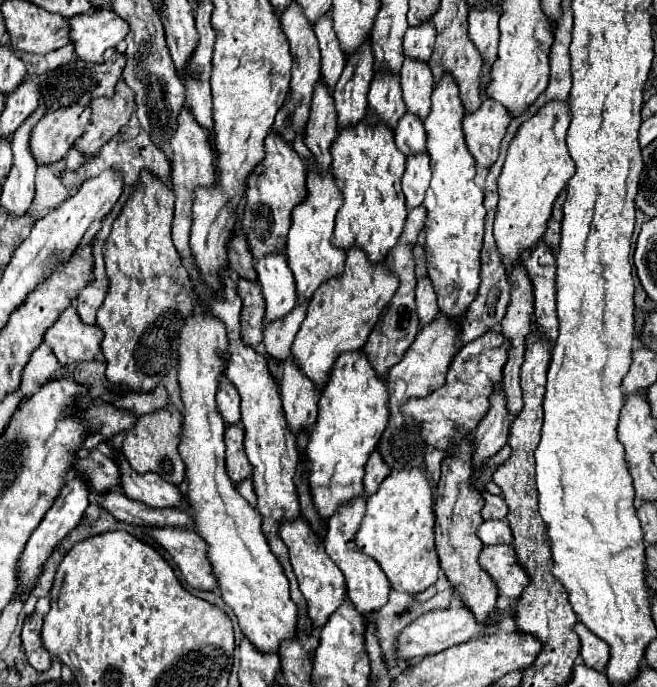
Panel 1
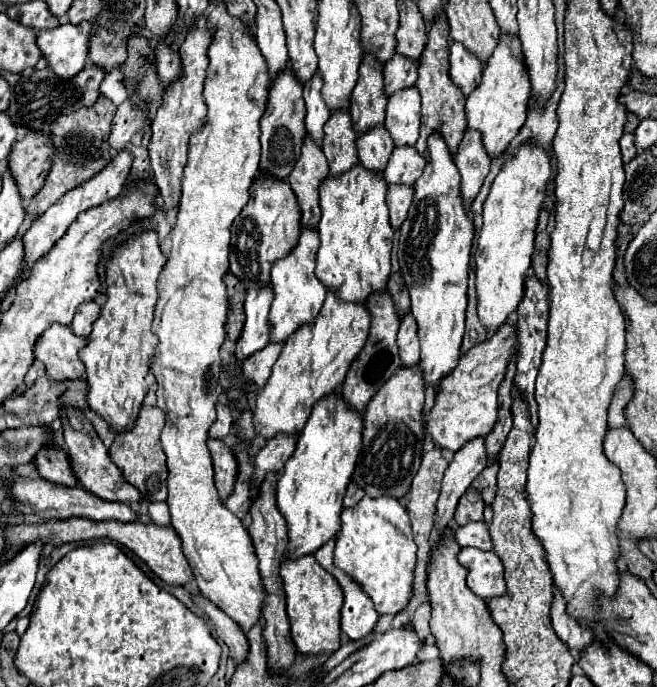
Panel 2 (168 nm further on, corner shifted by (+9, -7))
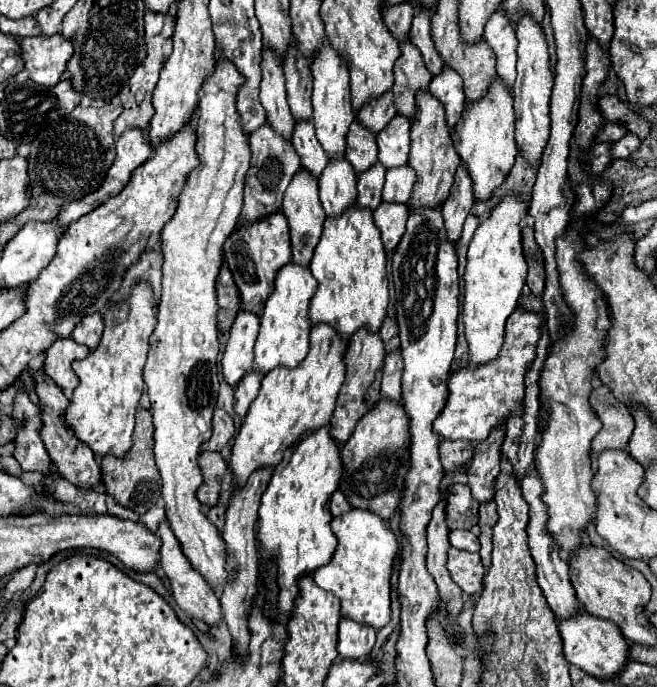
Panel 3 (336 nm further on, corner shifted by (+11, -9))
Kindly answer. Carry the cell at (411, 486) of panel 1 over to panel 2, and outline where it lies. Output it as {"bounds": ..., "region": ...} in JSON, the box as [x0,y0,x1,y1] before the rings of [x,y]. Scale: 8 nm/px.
{"bounds":[334,496,416,614],"region":[[[364,496],[354,508],[342,510],[340,518],[342,530],[336,536],[334,566],[360,584],[360,588],[374,602],[378,614],[398,614],[406,608],[412,596],[416,564],[416,544],[412,540],[412,528],[406,508],[390,496]]]}

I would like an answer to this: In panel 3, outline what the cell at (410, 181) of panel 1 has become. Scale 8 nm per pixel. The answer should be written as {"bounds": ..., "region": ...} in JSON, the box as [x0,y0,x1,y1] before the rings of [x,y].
{"bounds":[374,202,408,250],"region":[[[382,202],[374,210],[374,224],[382,232],[382,242],[386,250],[394,250],[400,242],[408,220],[408,206],[398,202]]]}

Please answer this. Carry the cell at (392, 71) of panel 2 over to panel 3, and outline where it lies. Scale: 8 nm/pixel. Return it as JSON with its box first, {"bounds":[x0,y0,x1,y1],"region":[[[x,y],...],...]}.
{"bounds":[358,90,396,132],"region":[[[388,90],[384,98],[376,98],[376,102],[368,102],[368,106],[362,106],[358,110],[358,120],[372,132],[380,132],[394,114],[396,106],[392,106],[392,90]]]}

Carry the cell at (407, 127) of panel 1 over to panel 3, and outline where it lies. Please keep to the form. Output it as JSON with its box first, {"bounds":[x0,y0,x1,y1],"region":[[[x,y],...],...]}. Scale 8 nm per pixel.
{"bounds":[382,164,416,204],"region":[[[408,164],[388,170],[382,190],[382,200],[406,204],[408,198],[412,198],[414,182],[416,182],[416,174],[412,174],[412,168]]]}

